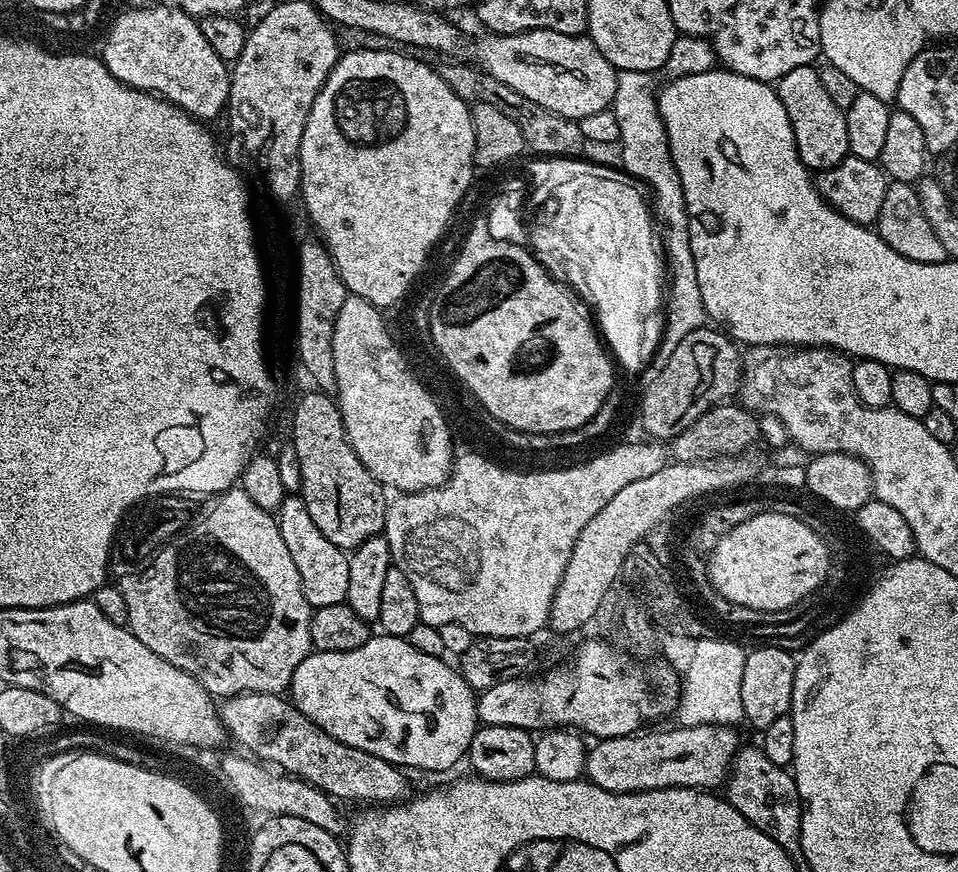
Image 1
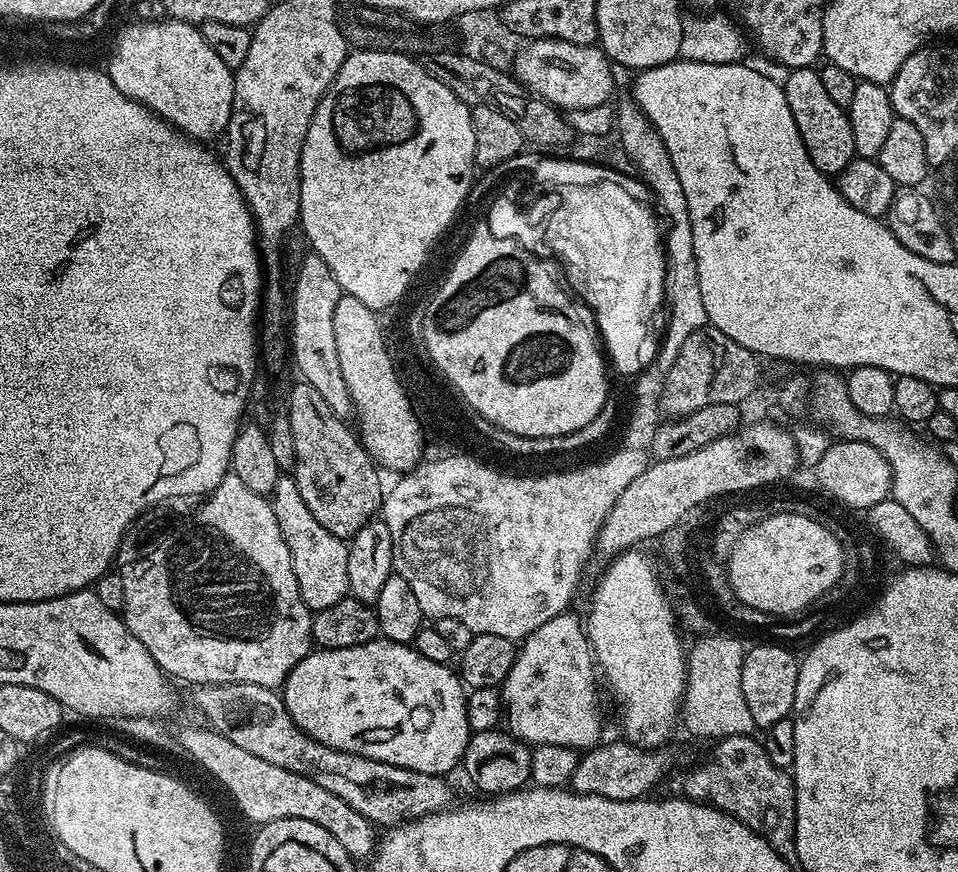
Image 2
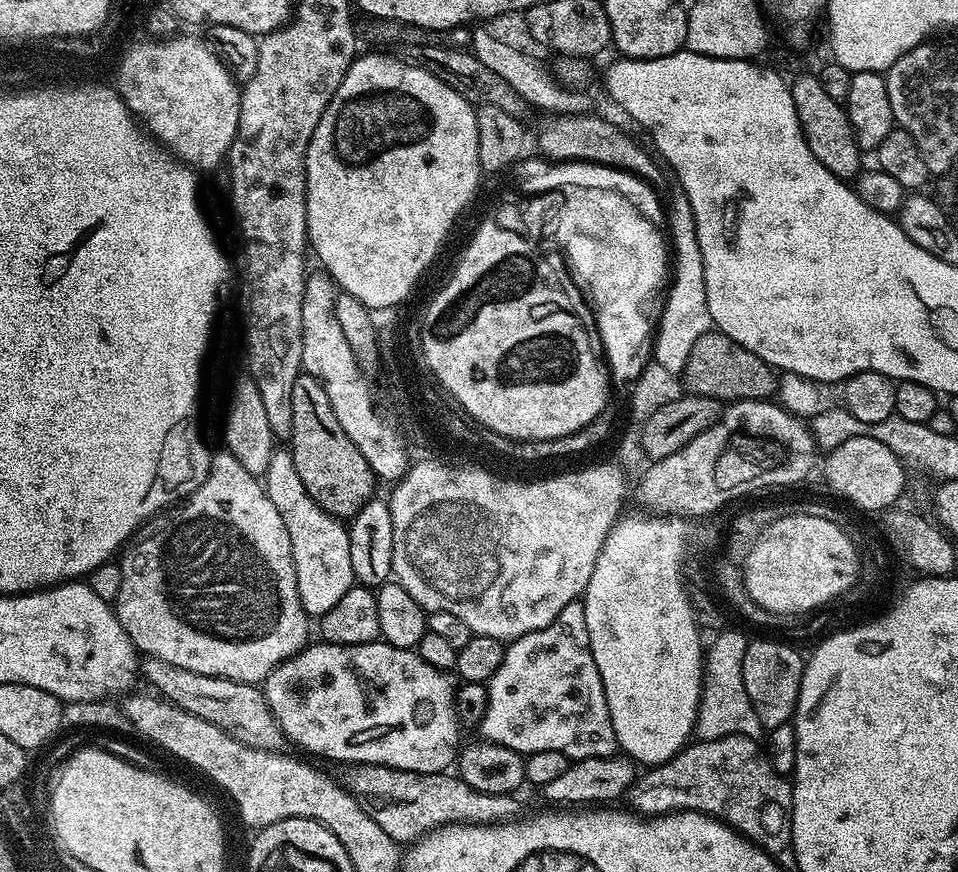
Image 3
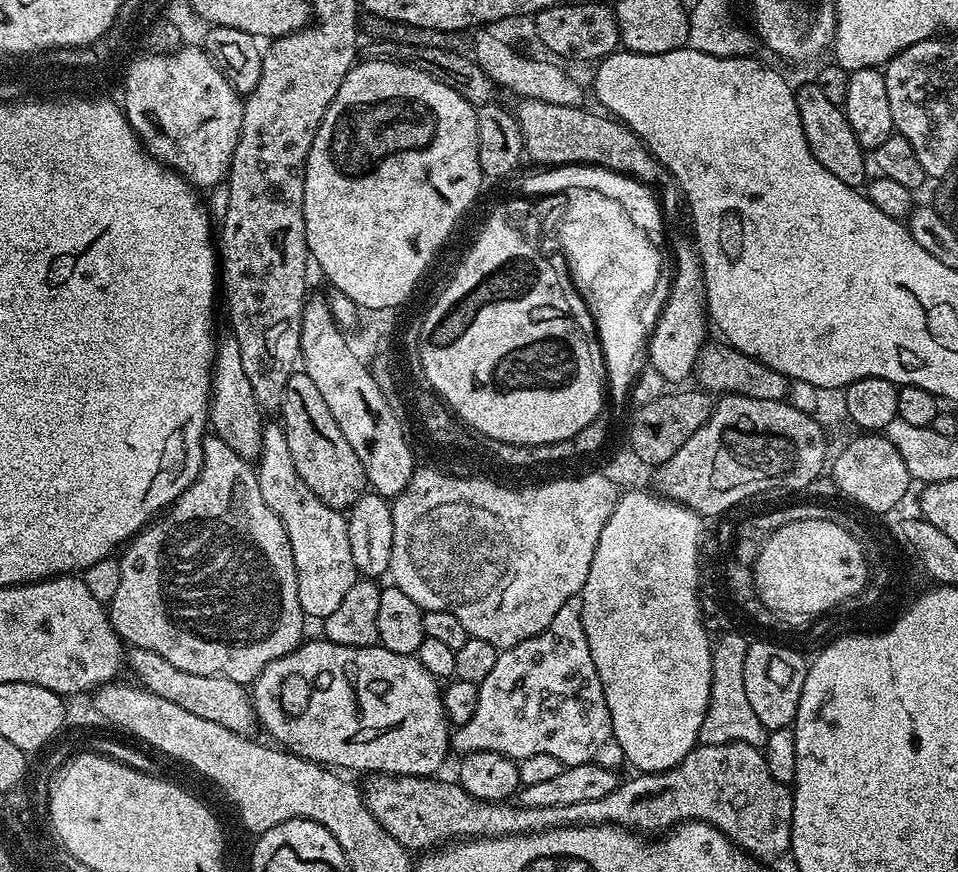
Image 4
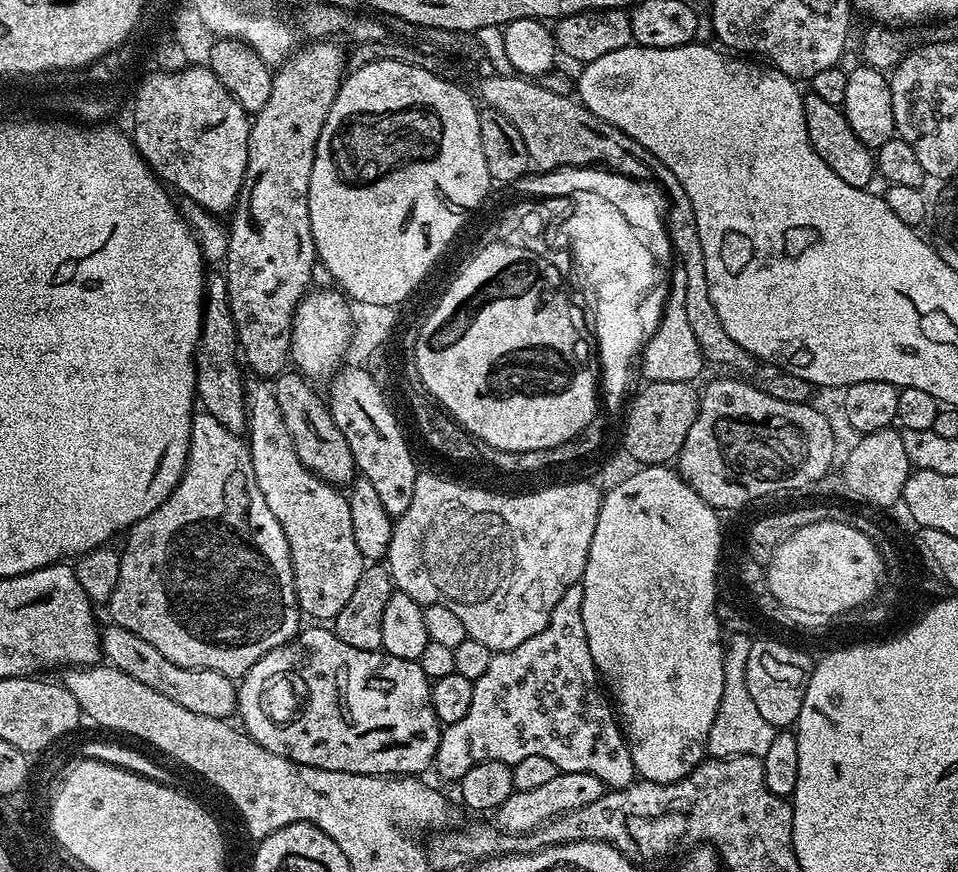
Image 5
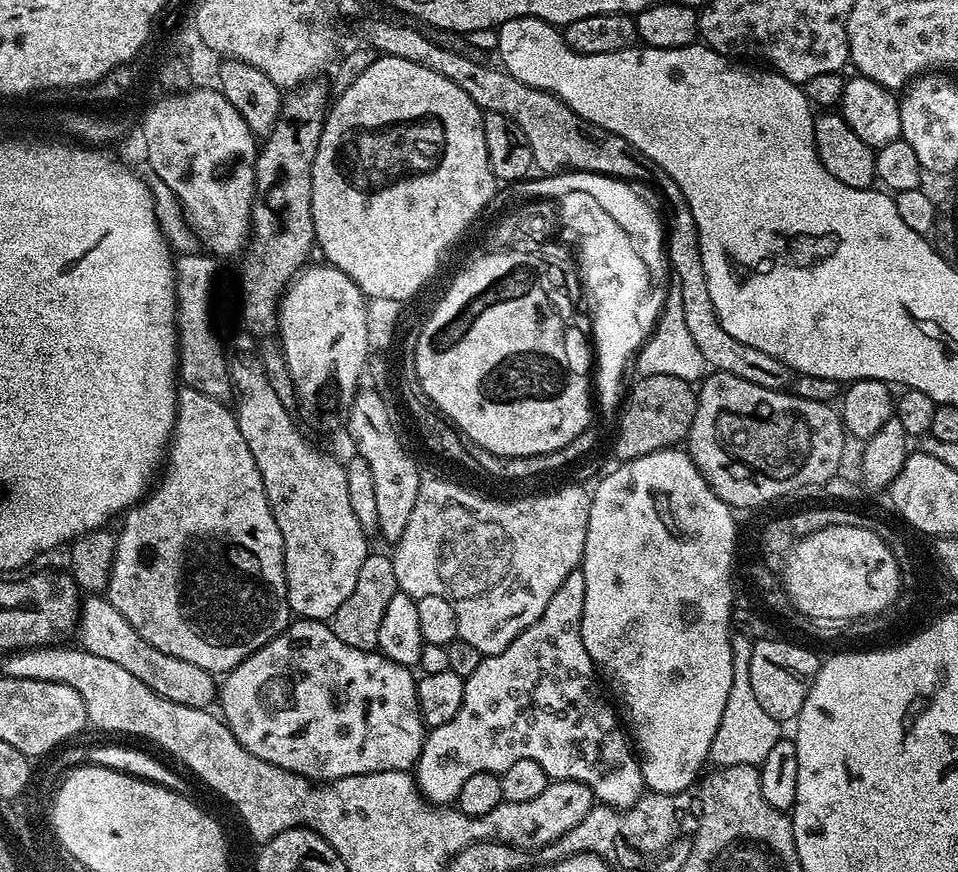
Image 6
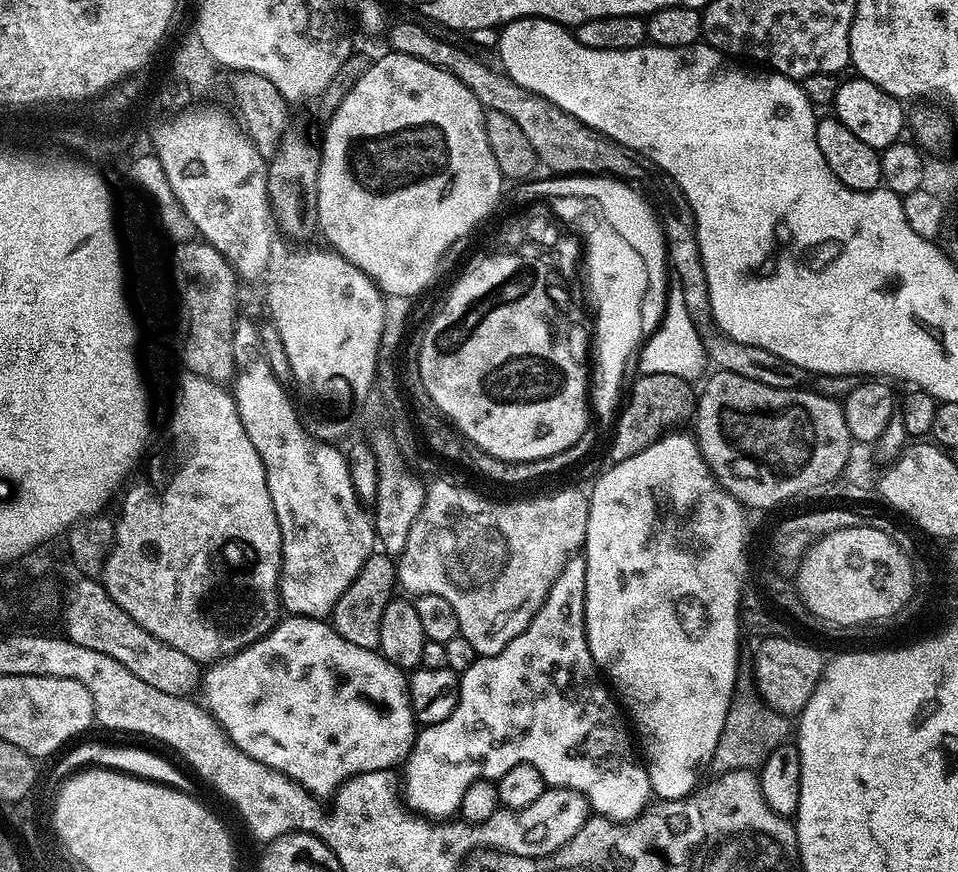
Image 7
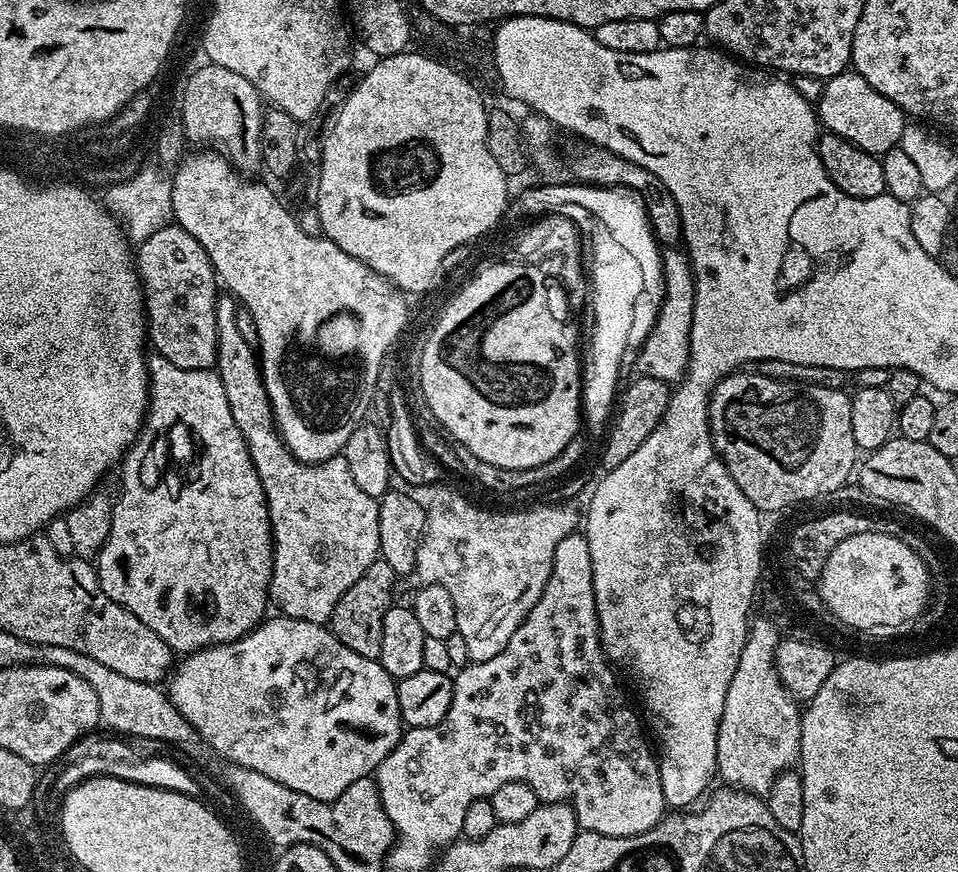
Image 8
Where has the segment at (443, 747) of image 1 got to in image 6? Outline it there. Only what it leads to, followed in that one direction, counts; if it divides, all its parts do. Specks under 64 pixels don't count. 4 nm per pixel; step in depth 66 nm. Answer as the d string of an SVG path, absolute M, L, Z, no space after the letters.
M293 619L288 627L279 636L275 636L269 644L262 645L257 652L251 652L239 664L233 664L221 680L224 681L221 684L219 681L218 684L218 704L220 700L221 708L219 711L222 713L224 723L234 734L234 738L238 738L238 742L242 746L246 746L246 750L250 750L250 754L254 754L282 770L290 770L294 774L304 776L307 780L331 782L347 776L361 776L371 772L402 772L411 769L415 765L416 759L420 757L426 735L426 725L418 710L417 677L414 675L413 669L386 659L380 655L379 651L363 652L354 646L346 646L346 642L342 642L338 638L338 634L334 634L331 627L323 620Z

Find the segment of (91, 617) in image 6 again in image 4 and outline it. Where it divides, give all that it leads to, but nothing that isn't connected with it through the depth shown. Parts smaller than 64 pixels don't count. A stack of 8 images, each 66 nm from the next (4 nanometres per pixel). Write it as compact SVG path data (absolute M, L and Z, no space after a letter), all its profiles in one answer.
M132 648L127 653L126 664L129 669L132 667L137 676L135 679L149 692L158 694L158 698L166 698L166 702L174 702L174 706L182 706L182 710L206 718L206 722L218 722L218 726L226 726L226 730L239 736L251 737L255 733L252 731L257 731L256 708L245 685L221 676L186 674L186 670L178 670L178 666L166 662L162 654L154 654L154 650L145 648Z

